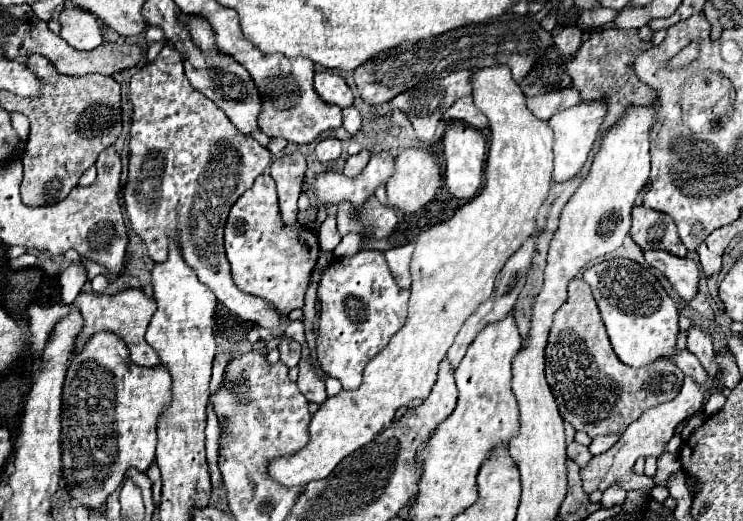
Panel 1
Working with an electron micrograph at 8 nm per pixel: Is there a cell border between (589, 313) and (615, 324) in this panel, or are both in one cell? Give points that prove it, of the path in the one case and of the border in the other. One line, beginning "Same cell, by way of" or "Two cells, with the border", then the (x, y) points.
Two cells, with the border (582, 277), (583, 281), (586, 281), (591, 286), (616, 356), (625, 365), (634, 368), (645, 368), (647, 365), (653, 364)

